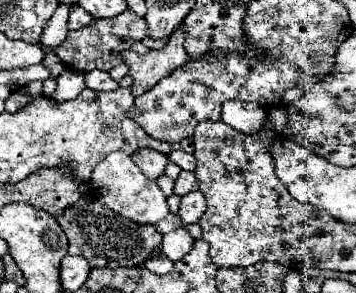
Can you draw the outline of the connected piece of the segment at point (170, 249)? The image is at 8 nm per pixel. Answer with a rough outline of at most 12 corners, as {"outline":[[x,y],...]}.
{"outline":[[184,228],[164,234],[162,252],[178,262],[194,238]]}

